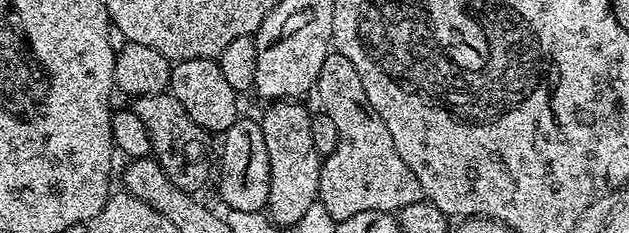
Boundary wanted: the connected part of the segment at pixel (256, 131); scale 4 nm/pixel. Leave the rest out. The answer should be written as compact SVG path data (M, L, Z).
M245 116L238 117L235 124L223 135L221 146L221 179L217 186L221 189L220 201L230 210L239 212L264 211L269 204L271 192L271 160L267 156L267 140L263 140L260 121L253 122Z

